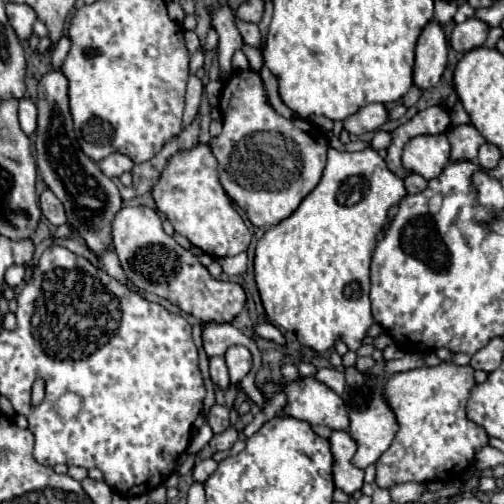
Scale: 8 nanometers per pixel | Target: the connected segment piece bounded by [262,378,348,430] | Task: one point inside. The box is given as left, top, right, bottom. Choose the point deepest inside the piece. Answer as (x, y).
(309, 400)

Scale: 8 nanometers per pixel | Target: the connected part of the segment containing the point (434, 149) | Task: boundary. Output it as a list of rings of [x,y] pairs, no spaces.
[[[446,134],[416,136],[404,146],[404,168],[424,176],[426,180],[438,178],[444,166],[450,162],[450,142]]]

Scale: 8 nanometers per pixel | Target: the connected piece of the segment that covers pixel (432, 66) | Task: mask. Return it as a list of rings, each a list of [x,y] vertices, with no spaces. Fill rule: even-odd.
[[[430,22],[416,44],[416,62],[414,62],[414,84],[420,90],[428,90],[436,86],[446,68],[448,42],[442,26],[438,22]]]

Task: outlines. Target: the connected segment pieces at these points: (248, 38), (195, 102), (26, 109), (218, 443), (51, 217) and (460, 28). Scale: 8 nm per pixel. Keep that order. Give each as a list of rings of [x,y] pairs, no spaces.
[[[236,20],[236,26],[238,26],[238,30],[240,30],[242,38],[244,38],[244,44],[256,46],[256,48],[260,46],[260,30],[258,30],[256,24],[246,24],[246,22]]]
[[[190,76],[188,78],[188,88],[186,88],[186,110],[184,110],[184,126],[188,126],[194,116],[198,114],[200,102],[202,102],[202,94],[204,94],[204,84],[200,82],[200,78]]]
[[[22,98],[20,108],[18,108],[18,116],[20,116],[22,132],[30,136],[36,130],[36,104],[30,98]]]
[[[228,426],[224,432],[214,434],[210,440],[210,448],[214,452],[222,452],[222,450],[230,450],[234,446],[234,442],[238,440],[238,430],[234,426]]]
[[[44,188],[42,194],[40,194],[40,210],[44,214],[44,218],[54,224],[54,226],[60,226],[60,224],[66,224],[66,212],[64,212],[64,206],[62,202],[54,196],[54,192],[50,188]]]
[[[468,18],[462,24],[456,24],[450,34],[450,46],[456,52],[470,52],[480,48],[488,36],[488,26],[478,18]]]

